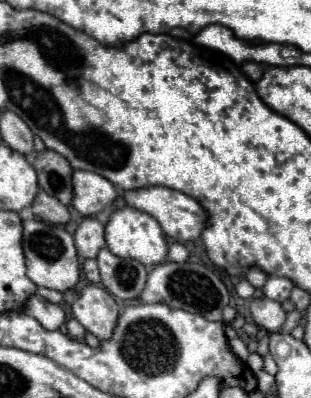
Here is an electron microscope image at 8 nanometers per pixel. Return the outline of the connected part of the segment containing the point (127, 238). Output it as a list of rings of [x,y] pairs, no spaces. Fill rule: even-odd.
[[[124,206],[124,208],[118,208],[110,214],[104,228],[106,228],[104,230],[104,240],[106,240],[106,246],[110,248],[112,254],[116,254],[120,258],[138,260],[144,266],[156,266],[156,264],[166,260],[166,254],[168,254],[166,238],[162,234],[160,224],[150,214],[146,214],[142,210],[136,210],[132,206]]]

